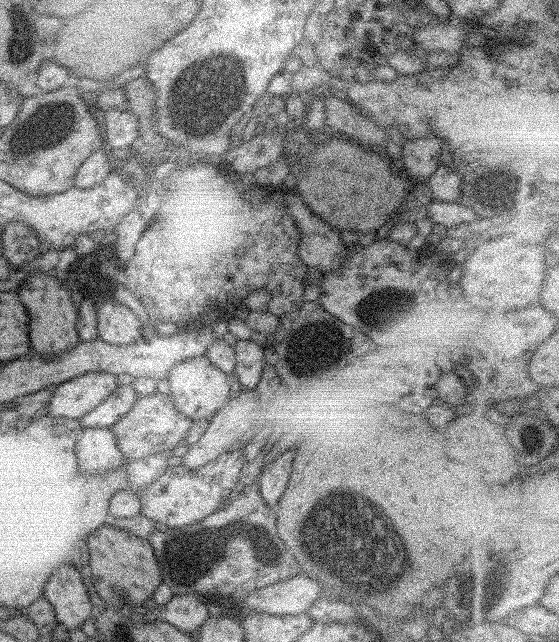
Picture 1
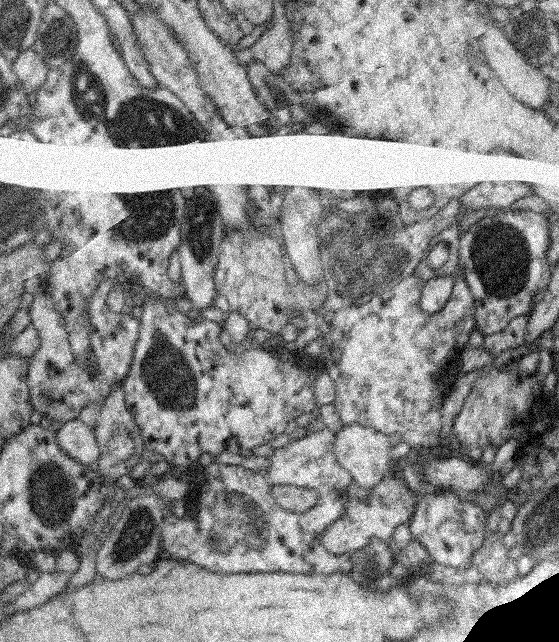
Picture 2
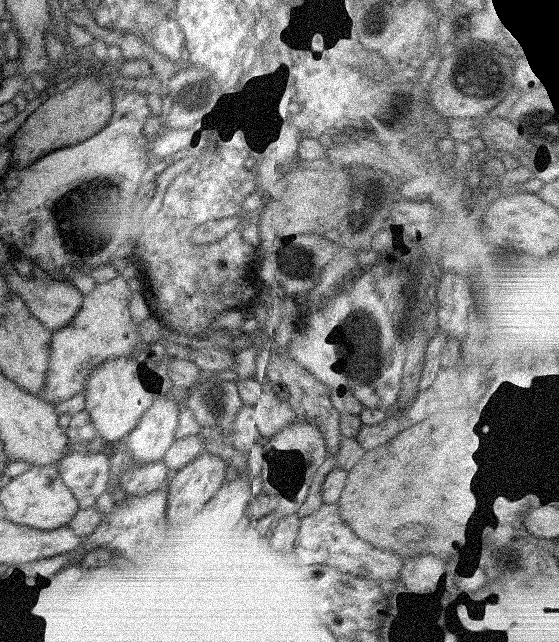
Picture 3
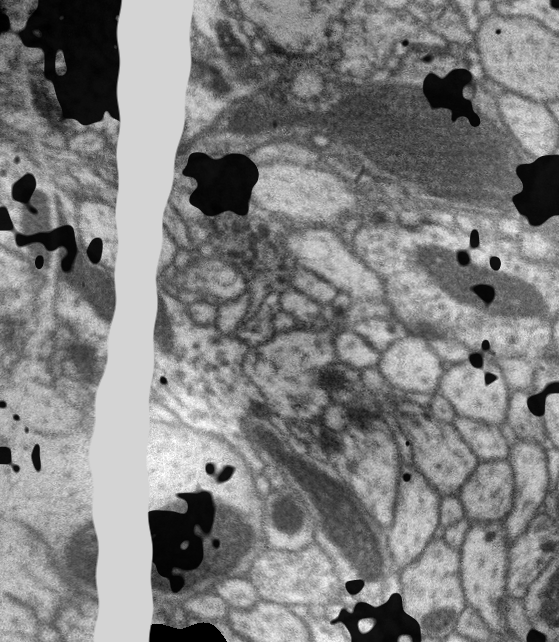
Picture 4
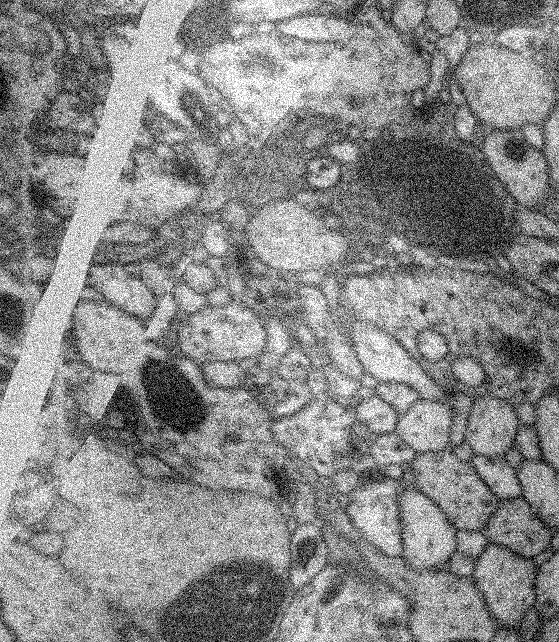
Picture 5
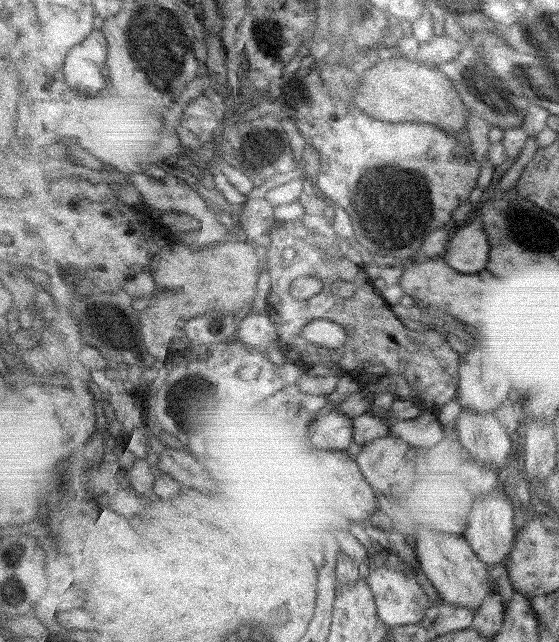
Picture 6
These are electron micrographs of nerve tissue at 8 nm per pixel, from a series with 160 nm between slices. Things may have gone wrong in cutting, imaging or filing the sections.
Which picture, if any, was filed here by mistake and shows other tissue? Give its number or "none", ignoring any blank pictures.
2

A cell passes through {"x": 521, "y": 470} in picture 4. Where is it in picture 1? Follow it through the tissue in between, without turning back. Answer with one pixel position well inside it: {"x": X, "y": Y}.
{"x": 72, "y": 398}

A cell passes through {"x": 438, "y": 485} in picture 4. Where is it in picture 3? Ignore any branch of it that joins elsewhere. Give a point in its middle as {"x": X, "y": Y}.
{"x": 193, "y": 486}

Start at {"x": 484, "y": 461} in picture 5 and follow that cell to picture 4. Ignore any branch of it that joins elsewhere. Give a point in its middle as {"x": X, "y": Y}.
{"x": 485, "y": 439}

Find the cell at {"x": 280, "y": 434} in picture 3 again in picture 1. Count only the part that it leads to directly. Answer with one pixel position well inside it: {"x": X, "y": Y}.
{"x": 237, "y": 416}

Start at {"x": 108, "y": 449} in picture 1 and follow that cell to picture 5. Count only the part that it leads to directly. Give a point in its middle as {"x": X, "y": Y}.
{"x": 510, "y": 581}

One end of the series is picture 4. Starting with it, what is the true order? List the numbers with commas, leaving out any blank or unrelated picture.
4, 5, 1, 6, 3

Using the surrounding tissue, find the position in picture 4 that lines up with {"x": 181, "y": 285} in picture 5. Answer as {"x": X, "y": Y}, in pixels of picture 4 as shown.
{"x": 168, "y": 223}

